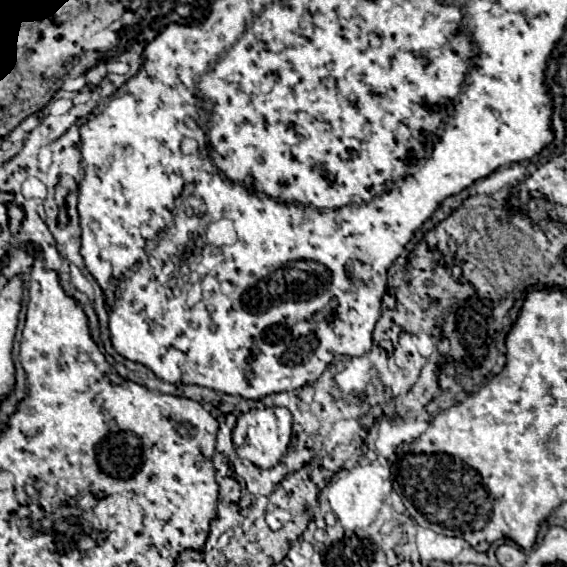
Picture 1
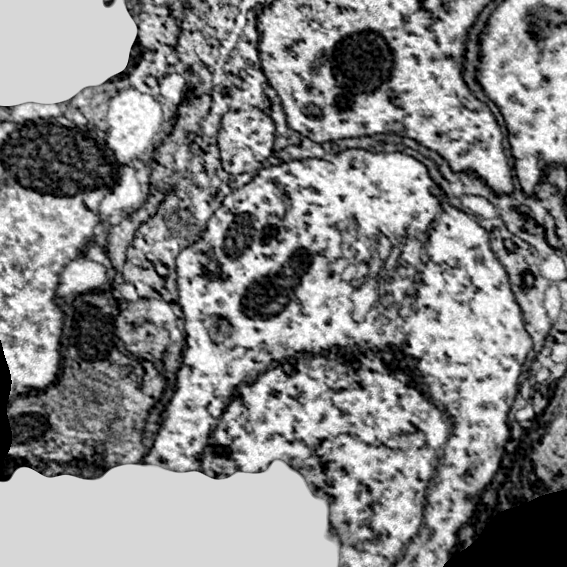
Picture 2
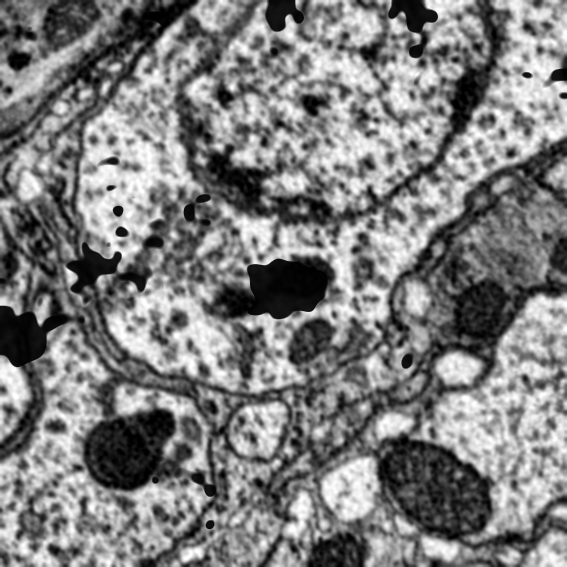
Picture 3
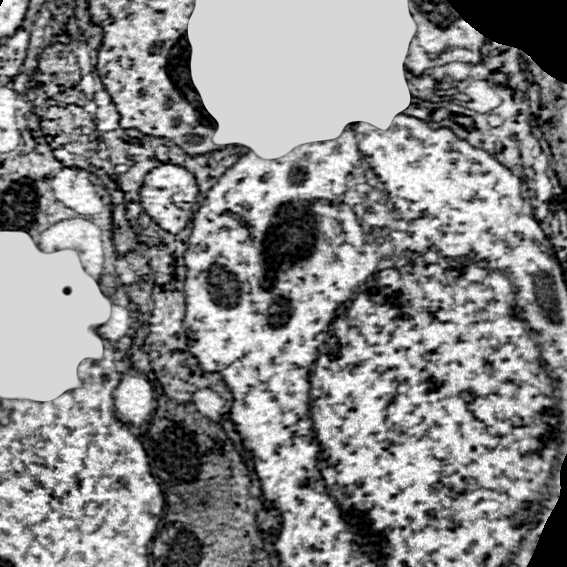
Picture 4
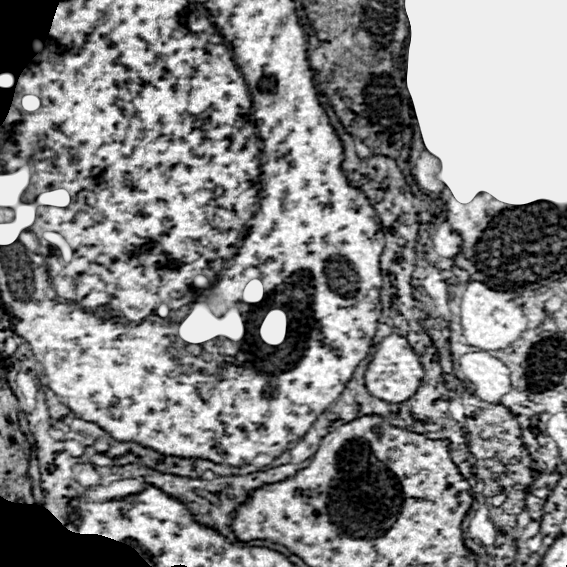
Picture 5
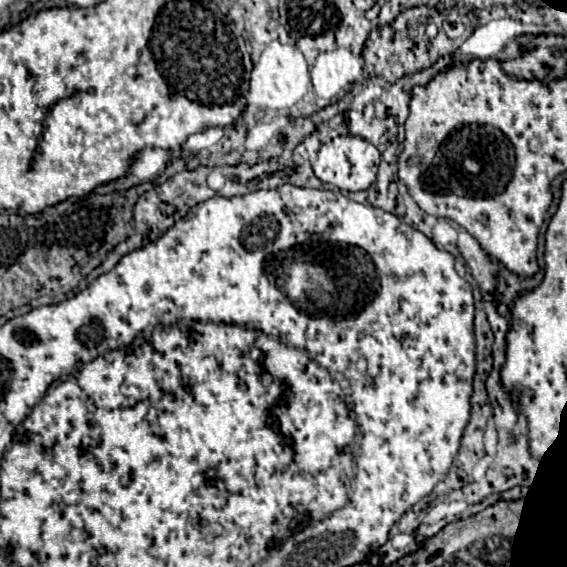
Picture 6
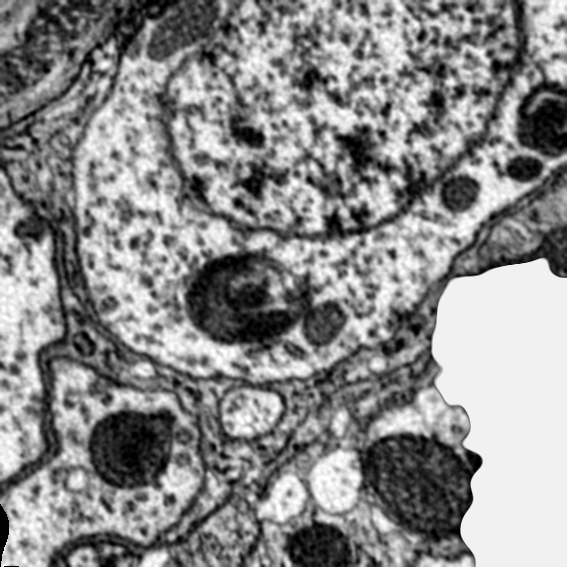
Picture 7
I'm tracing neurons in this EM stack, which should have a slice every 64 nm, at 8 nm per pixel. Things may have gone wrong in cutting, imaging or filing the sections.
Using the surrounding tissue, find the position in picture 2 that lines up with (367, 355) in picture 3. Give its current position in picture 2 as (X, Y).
(178, 252)

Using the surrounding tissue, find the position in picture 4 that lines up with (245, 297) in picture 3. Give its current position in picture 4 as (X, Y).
(289, 243)

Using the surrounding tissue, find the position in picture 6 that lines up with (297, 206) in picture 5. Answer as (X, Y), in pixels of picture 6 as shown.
(205, 286)

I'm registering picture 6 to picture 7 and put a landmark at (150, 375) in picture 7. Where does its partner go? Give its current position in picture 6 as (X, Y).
(436, 228)

